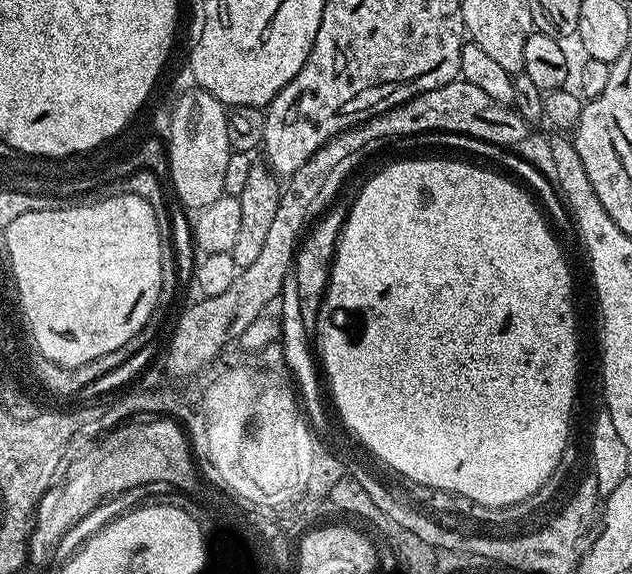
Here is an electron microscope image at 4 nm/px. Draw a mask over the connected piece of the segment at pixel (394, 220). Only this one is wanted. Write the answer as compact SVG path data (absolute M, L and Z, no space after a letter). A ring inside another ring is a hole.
M454 157L454 158L455 158L455 159L453 159L453 158L409 158L409 159L407 159L407 160L406 160L406 162L393 162L393 163L391 163L391 164L390 164L390 166L385 166L385 167L383 167L383 168L382 168L382 170L381 170L381 171L379 171L379 172L378 172L378 174L377 174L377 175L375 175L375 176L374 176L374 178L373 178L373 179L371 179L371 180L370 180L370 182L369 182L369 183L367 183L367 184L366 184L366 186L365 186L365 187L363 187L363 188L362 188L362 190L361 190L361 194L360 194L360 190L359 190L359 193L358 193L358 194L357 194L357 195L356 195L356 197L354 197L354 200L353 200L353 206L352 206L352 208L350 208L350 210L349 210L349 219L348 219L348 220L346 220L346 222L345 222L345 230L344 230L344 232L343 232L343 233L341 233L341 242L340 242L340 243L339 243L339 245L338 245L338 246L337 246L337 256L336 256L336 258L334 258L334 259L333 259L333 271L332 271L332 272L331 272L331 276L330 276L330 277L329 277L329 287L327 287L327 289L326 289L326 290L325 290L325 301L324 301L324 302L322 302L322 304L321 304L321 315L320 315L320 316L319 316L319 320L318 320L318 321L317 321L317 328L316 328L316 331L315 331L315 342L316 342L316 345L317 345L317 346L318 346L318 344L319 344L319 345L321 345L321 356L320 356L320 352L319 352L319 362L320 362L320 365L321 365L321 366L322 366L322 367L323 367L323 378L324 378L324 381L325 381L325 382L326 382L326 383L327 383L327 381L329 381L329 388L328 388L328 384L327 384L327 390L328 390L328 393L329 393L329 390L330 390L330 392L331 392L331 393L333 393L333 402L334 402L334 404L335 404L335 405L337 405L337 412L336 412L336 410L335 410L335 414L336 414L336 417L337 417L337 418L338 418L338 416L339 416L339 417L341 417L341 422L342 422L342 424L343 424L343 425L345 425L345 426L346 426L346 428L347 428L347 429L349 429L349 430L350 430L350 432L351 432L351 433L353 433L353 434L354 434L354 436L355 436L355 437L357 437L357 438L358 438L358 440L359 440L359 441L361 441L361 442L362 442L362 444L363 444L363 445L365 445L365 446L366 446L366 448L367 448L367 449L369 449L369 450L370 450L370 452L371 452L371 453L373 453L373 454L374 454L374 456L375 456L375 457L377 457L377 458L378 458L378 460L379 460L379 461L381 461L381 462L386 462L386 464L387 464L387 465L389 465L389 466L390 466L390 468L391 468L391 469L393 469L393 471L392 471L392 473L393 473L393 474L394 474L394 475L398 475L398 474L402 474L402 475L403 475L403 476L411 476L411 477L413 477L413 478L417 478L417 479L418 479L418 480L419 480L419 484L420 484L420 485L421 485L421 484L432 484L432 485L433 485L433 486L441 486L441 487L442 487L442 488L443 488L443 489L444 489L444 490L446 490L446 491L447 491L447 492L460 492L460 493L461 493L461 494L469 494L469 495L470 495L470 496L471 496L471 497L472 497L472 498L474 498L474 500L479 500L479 501L480 501L480 502L499 502L499 503L500 503L500 502L517 502L517 503L519 503L519 504L525 504L525 503L528 503L528 502L529 502L529 501L530 501L530 499L532 499L532 498L533 498L533 497L534 497L534 495L535 495L535 494L537 494L537 493L539 493L539 492L541 492L541 491L544 491L544 490L545 490L545 489L546 489L546 487L548 487L548 486L549 486L549 484L548 484L548 482L549 482L549 477L551 477L551 476L552 476L552 474L553 474L553 473L555 473L555 472L556 472L556 470L557 470L557 465L559 465L559 464L560 464L560 462L561 462L561 457L563 457L563 456L564 456L564 454L565 454L565 445L567 445L567 444L568 444L568 442L569 442L569 421L571 421L571 420L572 420L572 418L573 418L573 401L575 401L575 400L576 400L576 398L577 398L577 314L576 314L576 312L575 312L575 311L573 311L573 278L572 278L572 276L571 276L571 275L569 275L569 266L568 266L568 264L567 264L567 263L565 263L565 254L564 254L564 252L563 252L563 251L561 251L561 246L560 246L560 244L559 244L559 243L557 243L557 238L556 238L556 236L555 236L555 235L553 235L553 234L552 234L552 232L551 232L551 231L549 231L549 228L550 228L550 229L551 229L551 226L550 226L550 223L549 223L549 222L548 222L548 221L547 221L547 218L546 218L546 215L545 215L545 214L544 214L544 213L543 213L543 210L542 210L542 207L541 207L541 206L540 206L540 205L538 205L538 203L537 203L537 202L536 202L536 201L535 201L535 198L534 198L534 195L533 195L533 194L532 194L532 193L530 193L530 191L529 191L529 190L528 190L528 189L526 189L526 187L525 187L525 186L524 186L524 185L521 185L521 184L518 184L518 183L517 183L517 182L516 182L516 181L514 181L514 179L513 179L513 178L512 178L512 177L509 177L509 178L510 178L510 179L509 179L509 178L504 178L504 176L503 176L503 175L501 175L501 174L496 174L496 172L495 172L495 171L493 171L493 170L489 170L489 169L493 169L493 168L486 168L486 167L485 167L485 166L484 166L484 165L481 165L481 164L474 164L474 163L471 163L471 162L466 162L466 161L464 161L464 160L458 160L458 159L457 159L457 158L456 158L456 157Z

